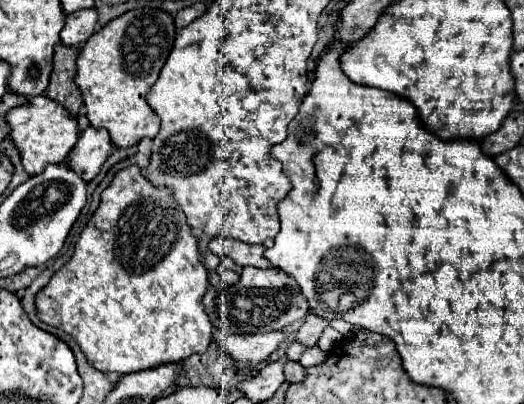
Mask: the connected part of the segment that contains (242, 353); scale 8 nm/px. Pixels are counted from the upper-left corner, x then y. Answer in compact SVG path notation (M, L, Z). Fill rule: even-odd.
M215 330L215 342L225 356L233 356L239 362L239 368L253 368L267 360L285 340L287 334L283 330L267 334L221 334Z

